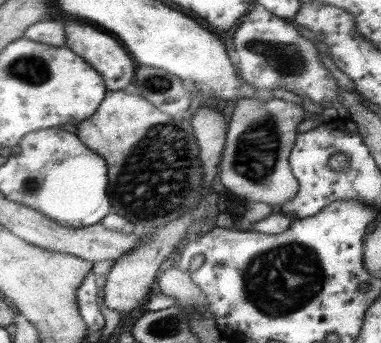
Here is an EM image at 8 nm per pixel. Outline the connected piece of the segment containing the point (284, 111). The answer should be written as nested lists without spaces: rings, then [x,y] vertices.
[[[246,98],[238,102],[232,121],[227,129],[227,143],[223,150],[224,162],[220,162],[222,172],[222,184],[228,188],[229,193],[233,193],[238,199],[246,203],[266,202],[270,206],[282,206],[298,192],[299,180],[290,168],[290,150],[296,140],[296,126],[304,119],[304,110],[299,105],[291,101],[274,98],[264,102],[253,98]]]

